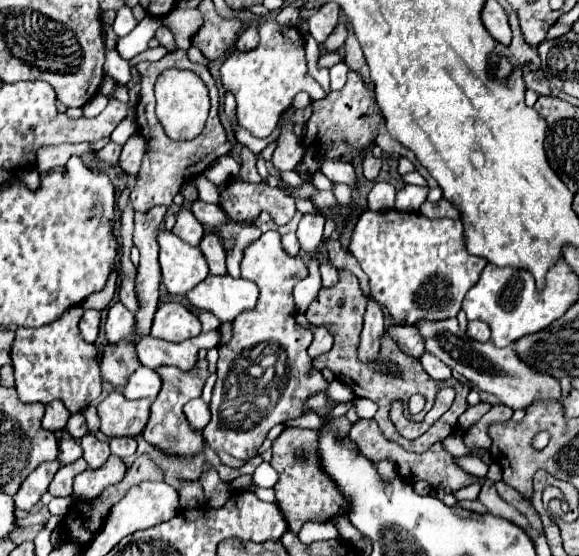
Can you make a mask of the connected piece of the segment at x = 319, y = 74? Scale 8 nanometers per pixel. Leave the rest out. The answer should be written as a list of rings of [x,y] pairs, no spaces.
[[[310,35],[306,37],[305,41],[305,53],[306,53],[306,60],[308,66],[309,74],[314,77],[322,88],[329,93],[331,91],[330,88],[330,76],[329,76],[329,69],[327,68],[320,68],[317,63],[315,63],[315,48],[313,48],[313,43],[317,43],[314,38]]]

